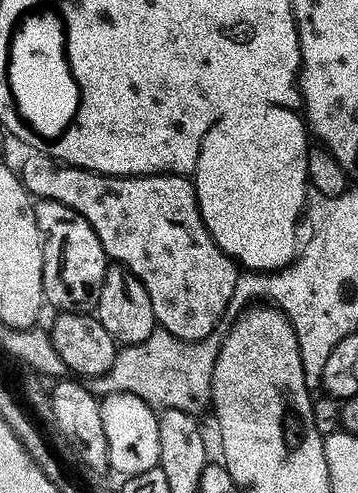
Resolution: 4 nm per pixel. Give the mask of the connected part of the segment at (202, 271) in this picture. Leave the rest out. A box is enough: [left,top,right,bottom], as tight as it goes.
[19,155,239,343]

